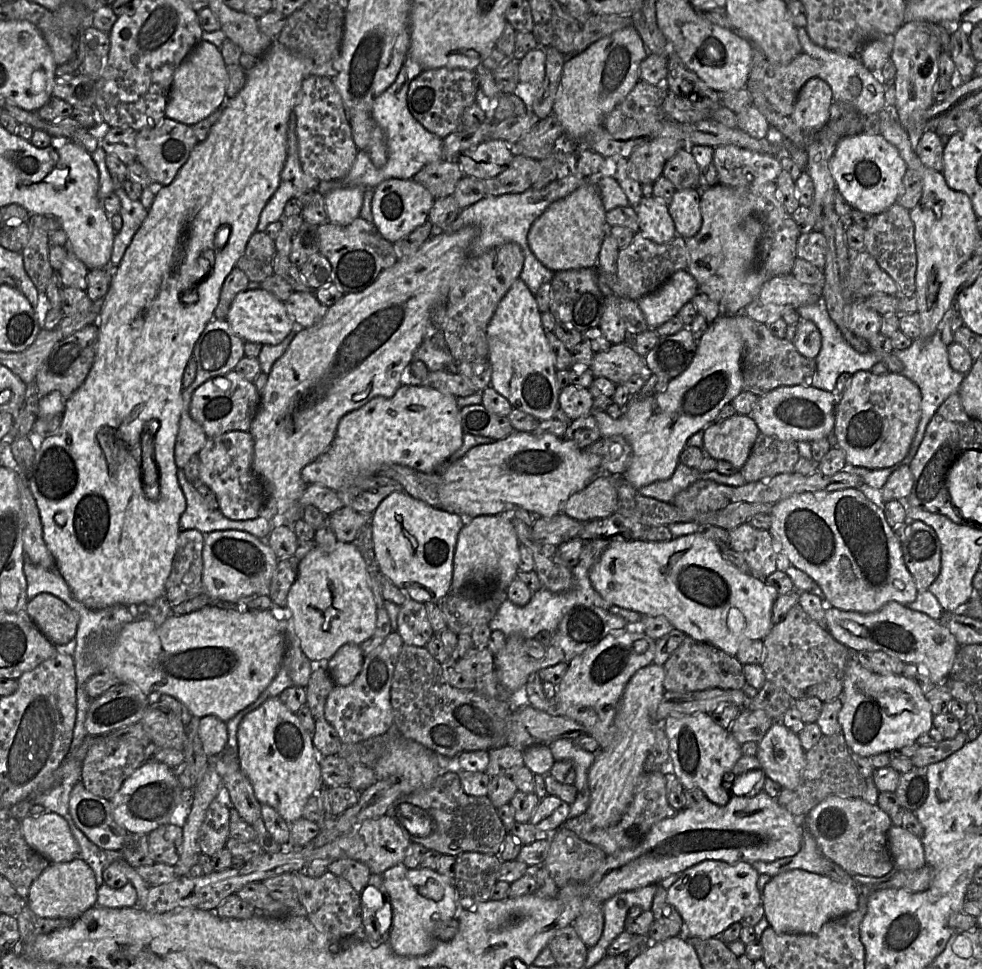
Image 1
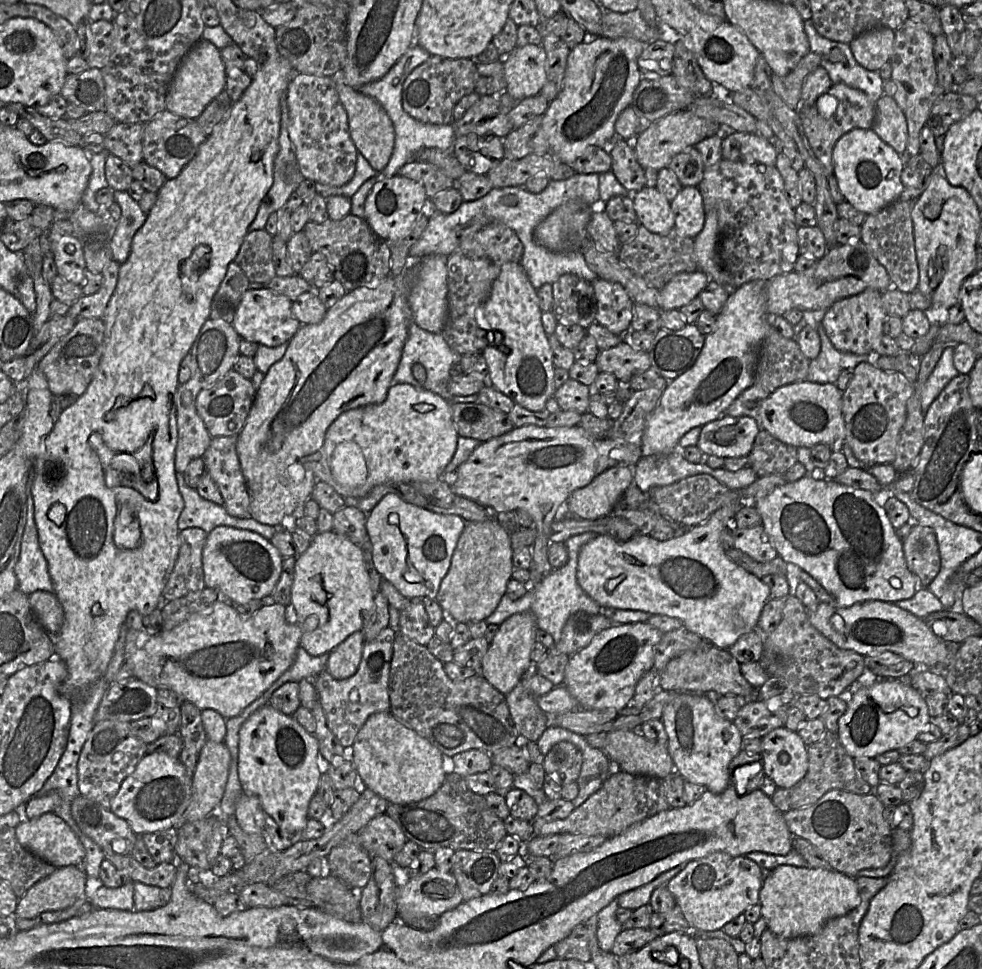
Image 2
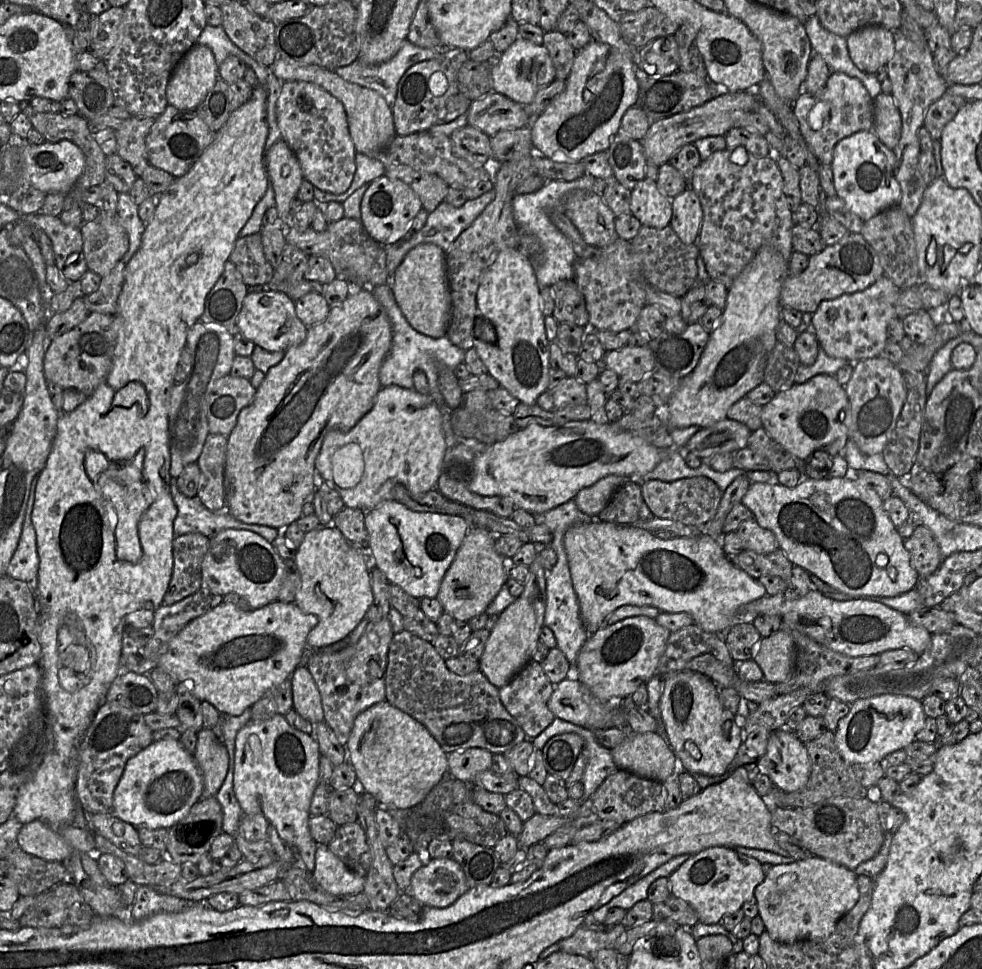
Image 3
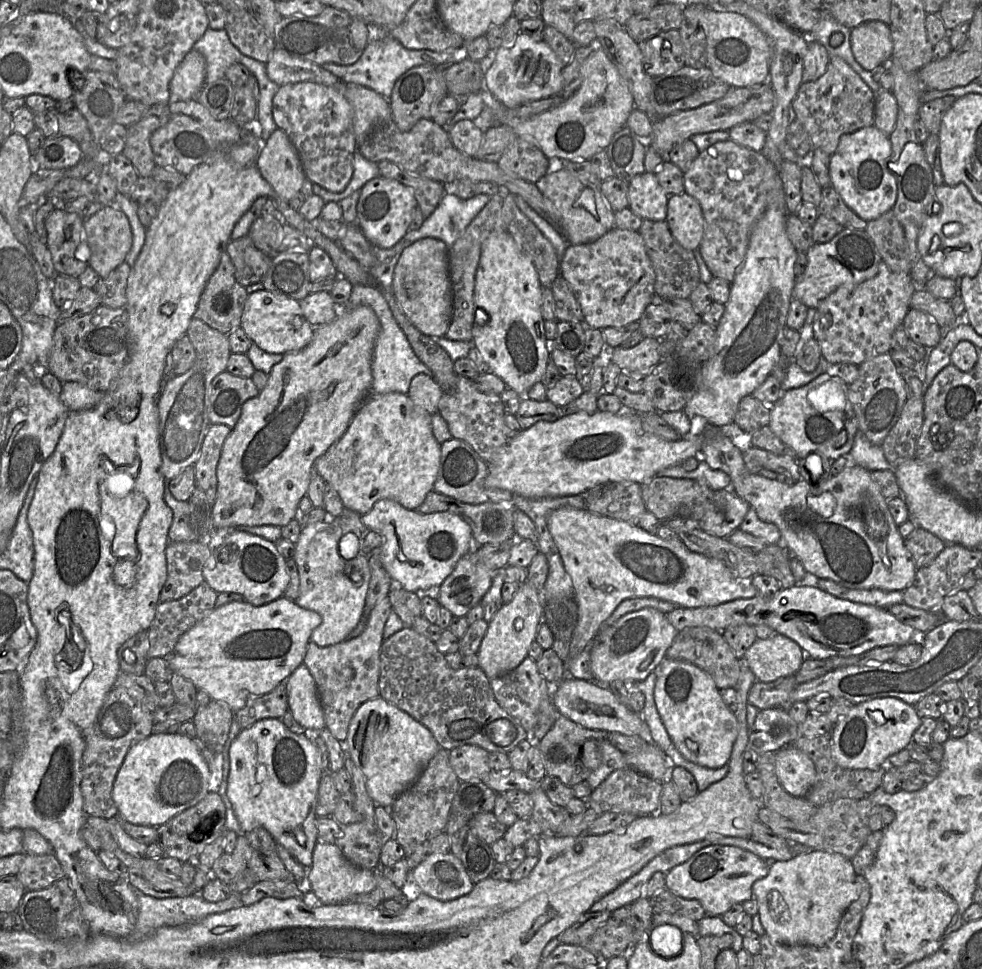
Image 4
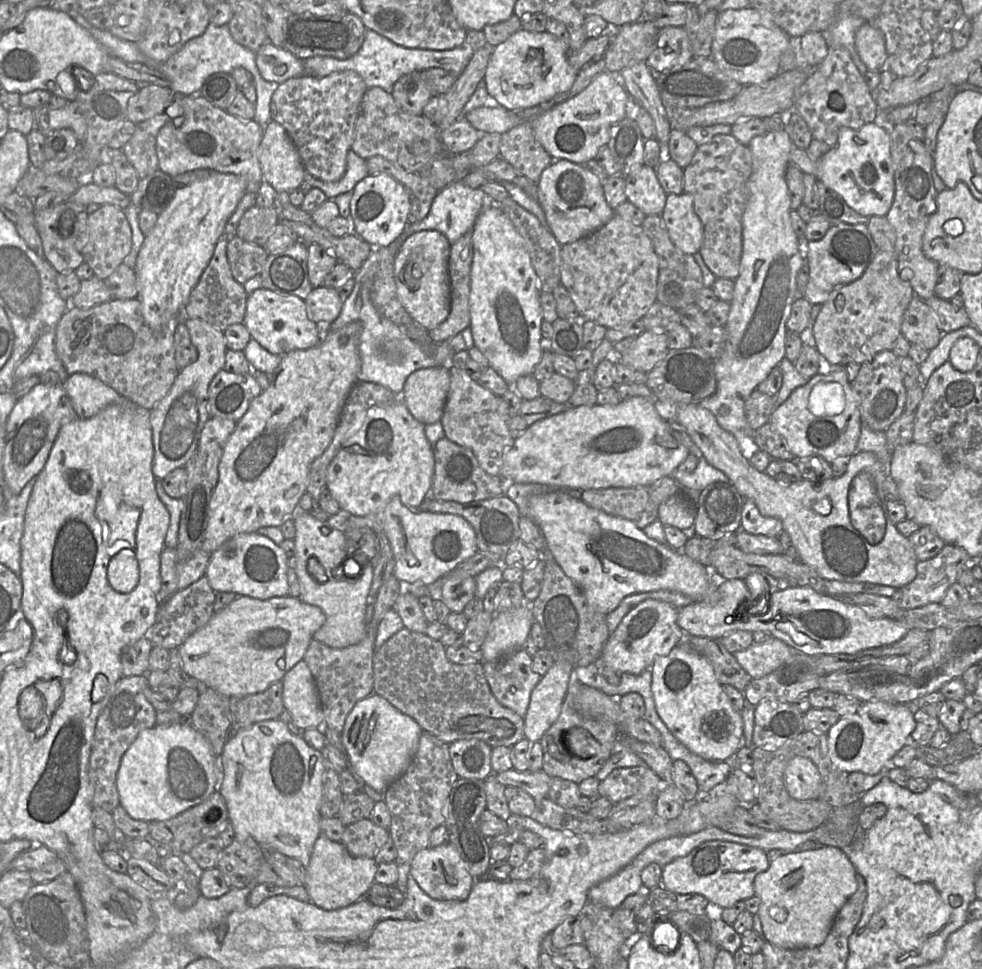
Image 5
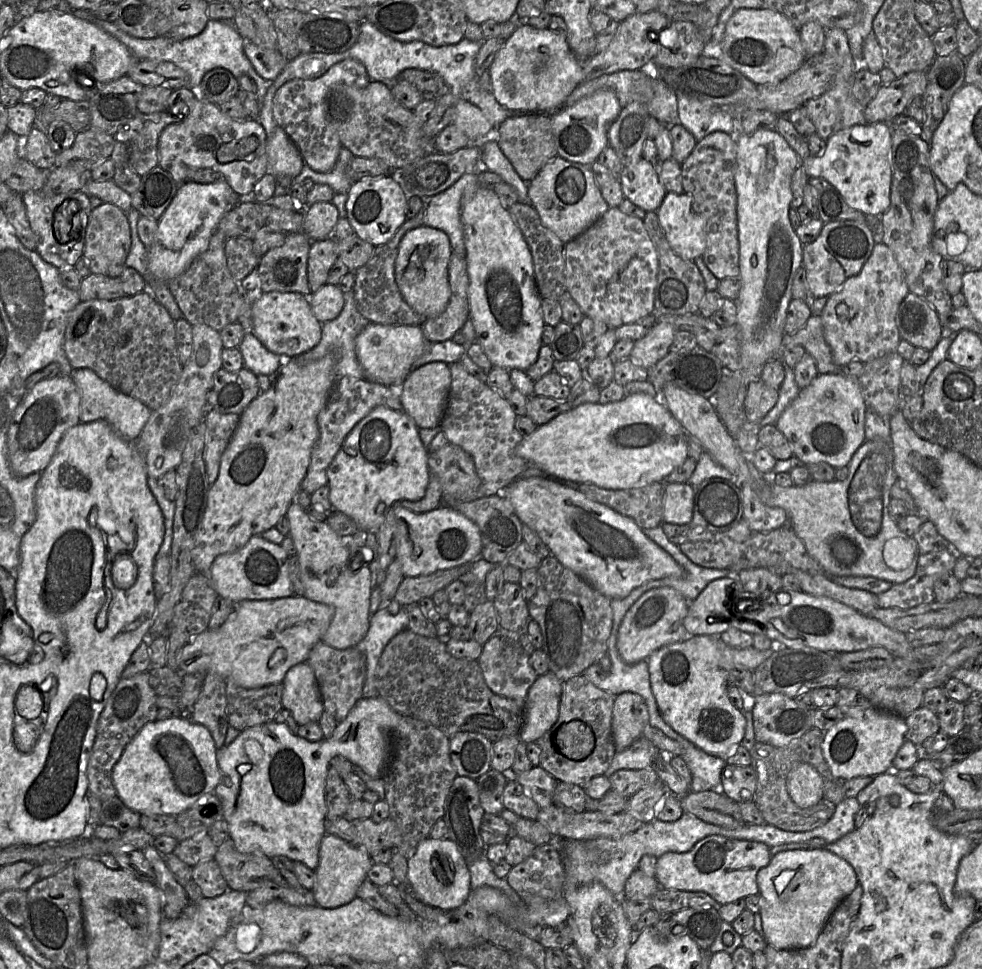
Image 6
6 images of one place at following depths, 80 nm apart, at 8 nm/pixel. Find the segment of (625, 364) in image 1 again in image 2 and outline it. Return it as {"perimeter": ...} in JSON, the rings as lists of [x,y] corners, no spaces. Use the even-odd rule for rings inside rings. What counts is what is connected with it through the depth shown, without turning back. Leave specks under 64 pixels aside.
{"perimeter":[[[624,341],[608,350],[600,351],[595,364],[600,372],[611,373],[618,380],[627,382],[633,375],[651,368],[649,353],[635,350]]]}

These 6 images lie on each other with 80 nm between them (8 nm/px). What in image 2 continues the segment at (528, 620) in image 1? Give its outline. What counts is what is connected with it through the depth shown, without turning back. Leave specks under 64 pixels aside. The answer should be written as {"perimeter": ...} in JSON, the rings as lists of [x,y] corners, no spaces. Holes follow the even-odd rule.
{"perimeter":[[[586,532],[573,536],[565,541],[564,545],[568,551],[567,563],[560,568],[553,569],[539,584],[528,590],[523,597],[517,600],[513,600],[507,594],[504,594],[495,610],[485,619],[487,625],[500,625],[514,614],[529,612],[535,617],[538,629],[548,632],[553,637],[554,642],[557,643],[561,638],[562,630],[568,618],[578,611],[589,614],[601,613],[609,618],[615,625],[647,622],[652,616],[647,612],[602,608],[578,584],[576,574],[579,552],[586,543],[594,539],[597,535],[597,533]]]}

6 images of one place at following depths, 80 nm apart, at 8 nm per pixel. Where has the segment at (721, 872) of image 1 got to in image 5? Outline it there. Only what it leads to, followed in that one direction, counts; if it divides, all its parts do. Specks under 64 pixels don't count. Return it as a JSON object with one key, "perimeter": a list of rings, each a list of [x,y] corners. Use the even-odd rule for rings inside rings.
{"perimeter":[[[711,840],[700,844],[687,856],[679,857],[662,867],[661,887],[677,894],[700,894],[711,903],[715,913],[755,895],[754,879],[770,866],[763,849],[734,842]]]}

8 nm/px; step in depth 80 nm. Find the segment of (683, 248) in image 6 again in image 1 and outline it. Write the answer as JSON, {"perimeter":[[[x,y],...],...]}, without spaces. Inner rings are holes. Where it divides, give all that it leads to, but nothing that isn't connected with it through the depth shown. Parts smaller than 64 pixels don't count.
{"perimeter":[[[691,188],[677,190],[668,209],[677,234],[684,239],[693,237],[701,229],[701,190]]]}

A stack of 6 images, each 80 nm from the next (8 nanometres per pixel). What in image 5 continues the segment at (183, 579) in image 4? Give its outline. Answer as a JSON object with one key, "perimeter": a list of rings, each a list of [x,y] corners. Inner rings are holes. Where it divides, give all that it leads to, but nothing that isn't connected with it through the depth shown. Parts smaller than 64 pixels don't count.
{"perimeter":[[[164,548],[160,557],[161,588],[159,603],[164,602],[176,592],[188,587],[206,573],[211,554],[197,549],[189,559],[179,560],[177,551]]]}

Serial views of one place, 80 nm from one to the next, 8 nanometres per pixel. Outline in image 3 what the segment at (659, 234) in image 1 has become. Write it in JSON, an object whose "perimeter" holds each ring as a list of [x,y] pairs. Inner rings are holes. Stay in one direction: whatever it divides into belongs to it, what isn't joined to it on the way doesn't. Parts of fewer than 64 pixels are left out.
{"perimeter":[[[645,177],[631,190],[631,214],[641,225],[657,229],[670,225],[672,203],[656,181]]]}

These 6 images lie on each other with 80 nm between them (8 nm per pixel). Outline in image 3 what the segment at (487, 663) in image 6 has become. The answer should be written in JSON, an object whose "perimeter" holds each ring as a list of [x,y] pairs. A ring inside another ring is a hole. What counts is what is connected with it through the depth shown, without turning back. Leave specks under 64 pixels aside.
{"perimeter":[[[529,661],[525,667],[505,686],[499,688],[499,697],[509,714],[519,723],[527,738],[534,739],[555,716],[548,708],[554,685],[544,673],[540,663]]]}

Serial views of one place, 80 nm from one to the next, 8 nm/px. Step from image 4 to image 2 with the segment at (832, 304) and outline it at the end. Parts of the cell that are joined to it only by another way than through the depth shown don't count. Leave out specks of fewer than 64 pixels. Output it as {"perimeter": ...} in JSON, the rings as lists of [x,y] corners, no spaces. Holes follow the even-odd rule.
{"perimeter":[[[867,289],[857,295],[836,301],[826,310],[822,325],[837,350],[857,355],[875,355],[874,348],[884,335],[883,325],[888,317],[882,304],[882,293]]]}

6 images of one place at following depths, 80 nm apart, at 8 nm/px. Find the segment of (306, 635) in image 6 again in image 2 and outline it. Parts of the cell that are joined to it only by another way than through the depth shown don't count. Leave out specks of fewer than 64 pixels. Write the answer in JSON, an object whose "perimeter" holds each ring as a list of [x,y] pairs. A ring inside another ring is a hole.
{"perimeter":[[[225,599],[213,603],[205,609],[197,612],[185,621],[170,630],[162,630],[155,635],[148,635],[137,630],[128,630],[125,644],[125,663],[131,668],[133,676],[142,682],[155,688],[167,687],[173,690],[177,696],[185,701],[193,703],[199,710],[213,709],[221,714],[225,719],[238,716],[247,706],[260,697],[286,670],[293,664],[300,640],[304,632],[310,632],[317,628],[319,619],[315,615],[308,616],[301,624],[291,624],[286,620],[287,607],[278,603],[273,603],[271,599],[253,614],[240,613],[237,608]]]}

